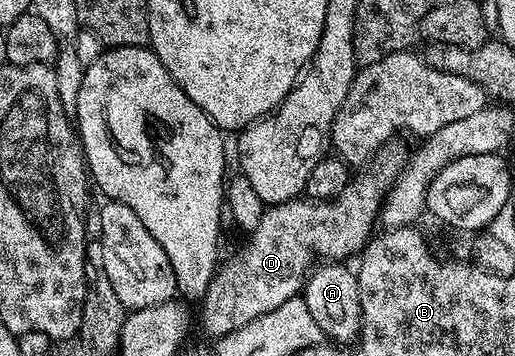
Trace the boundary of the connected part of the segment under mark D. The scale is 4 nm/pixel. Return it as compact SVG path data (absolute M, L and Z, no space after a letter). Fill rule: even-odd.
M392 141L374 156L370 165L372 166L370 175L355 174L336 198L318 202L299 197L267 206L263 210L260 224L249 232L246 245L238 255L232 256L228 261L223 260L215 270L212 281L209 282L208 289L200 301L202 325L205 331L217 339L238 331L248 321L254 321L256 317L270 313L277 306L284 305L285 301L297 298L305 288L307 274L315 259L344 261L352 254L354 256L359 254L369 242L374 231L372 229L374 221L376 225L384 198L407 160L408 150L398 144L398 141Z

